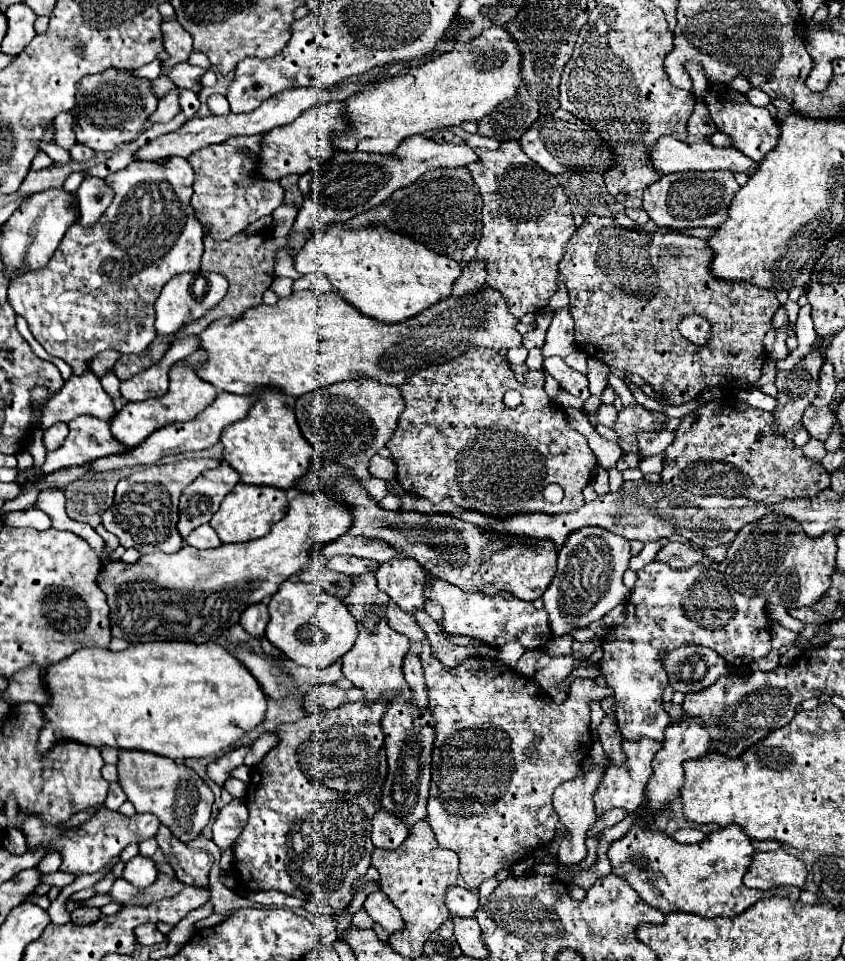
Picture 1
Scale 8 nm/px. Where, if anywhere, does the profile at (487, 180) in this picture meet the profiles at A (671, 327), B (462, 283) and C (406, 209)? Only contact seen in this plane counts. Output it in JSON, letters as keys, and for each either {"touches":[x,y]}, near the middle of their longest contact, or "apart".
{"A":{"touches":[565,251]},"B":{"touches":[485,268]},"C":{"touches":[481,208]}}

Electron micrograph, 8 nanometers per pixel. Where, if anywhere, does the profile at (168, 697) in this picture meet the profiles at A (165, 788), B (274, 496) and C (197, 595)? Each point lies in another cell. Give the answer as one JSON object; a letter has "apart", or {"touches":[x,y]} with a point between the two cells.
{"A":{"touches":[152,752]},"B":"apart","C":{"touches":[172,640]}}

